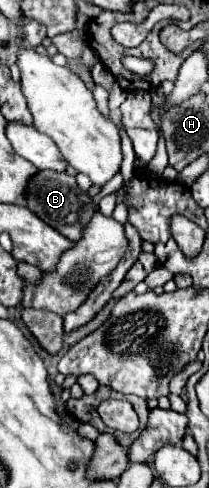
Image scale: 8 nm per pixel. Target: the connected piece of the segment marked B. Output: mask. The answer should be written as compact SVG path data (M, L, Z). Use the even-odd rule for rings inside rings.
M42 170L36 176L32 176L28 184L28 208L46 224L50 224L52 228L56 228L60 234L64 234L74 242L82 238L84 228L90 224L90 218L98 212L98 206L88 196L88 192L80 190L74 176L54 170Z

